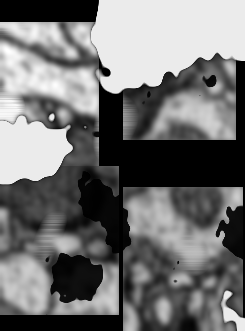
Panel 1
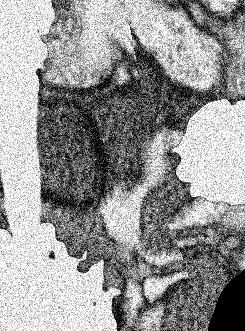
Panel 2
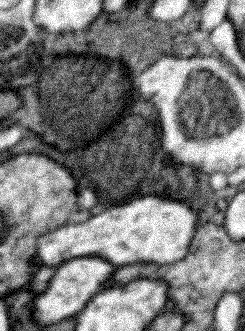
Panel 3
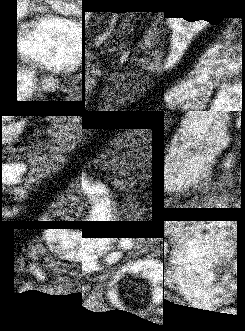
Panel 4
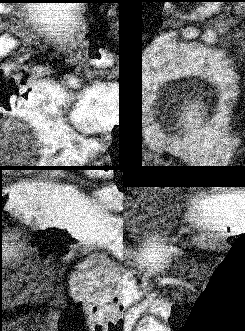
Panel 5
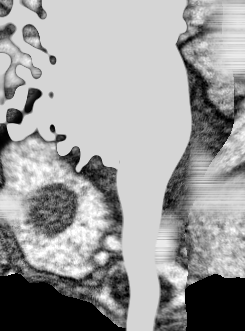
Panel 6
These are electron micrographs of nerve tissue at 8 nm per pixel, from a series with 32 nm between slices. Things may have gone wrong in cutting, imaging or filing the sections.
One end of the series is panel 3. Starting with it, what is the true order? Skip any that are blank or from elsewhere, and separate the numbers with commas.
3, 2, 4, 5, 6, 1

